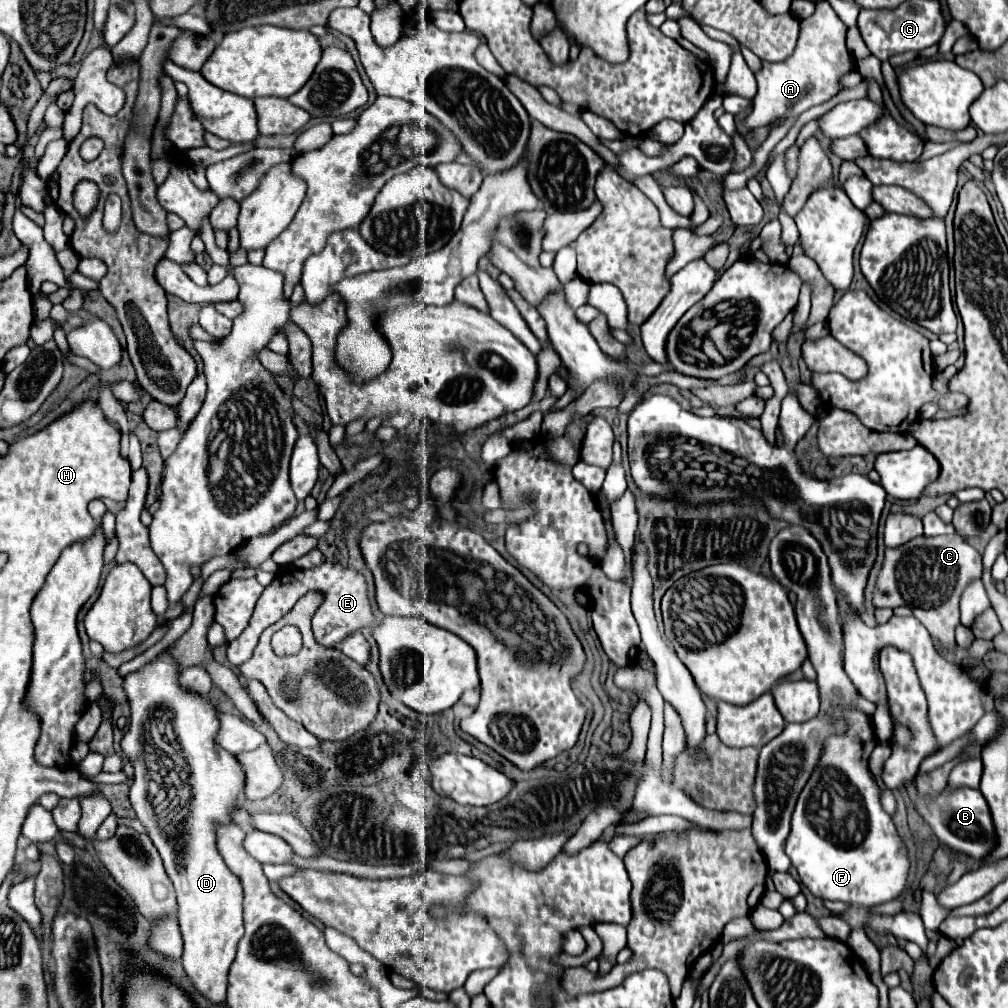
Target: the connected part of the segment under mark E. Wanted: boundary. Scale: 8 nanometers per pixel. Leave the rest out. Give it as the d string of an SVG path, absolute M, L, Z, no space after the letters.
M324 562L322 566L310 568L310 570L284 568L276 574L272 584L266 586L266 590L262 592L262 596L260 596L260 600L254 608L252 620L248 622L242 636L228 644L228 660L234 666L244 664L244 660L248 660L252 656L252 652L256 648L256 642L258 642L260 634L264 632L264 628L278 622L286 612L290 612L292 606L298 602L298 598L304 596L308 590L322 590L324 596L326 596L324 604L316 610L316 614L312 618L314 638L322 646L334 648L336 644L340 644L340 640L348 638L352 632L358 632L362 628L372 628L376 624L374 612L372 612L372 606L370 606L370 598L368 598L368 588L366 588L364 574L360 574L356 570L350 570L350 568L342 568L340 564L332 564L332 562Z

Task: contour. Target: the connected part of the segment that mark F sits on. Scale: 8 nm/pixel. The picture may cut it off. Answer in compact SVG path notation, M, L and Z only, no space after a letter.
M840 706L840 712L842 712L840 718L846 722L846 730L840 734L832 734L822 742L822 754L818 758L818 764L810 780L806 782L804 790L800 792L796 810L792 814L792 830L786 840L786 854L792 860L792 866L798 870L802 884L814 896L850 904L850 910L842 912L840 916L852 928L868 924L878 932L886 930L886 932L892 932L896 938L916 942L926 952L929 939L926 938L922 918L918 914L898 912L894 916L878 916L868 910L874 904L884 904L896 898L904 890L910 862L908 862L906 848L892 824L892 818L884 814L884 808L880 804L880 788L868 768L868 758L876 746L872 718L856 706Z

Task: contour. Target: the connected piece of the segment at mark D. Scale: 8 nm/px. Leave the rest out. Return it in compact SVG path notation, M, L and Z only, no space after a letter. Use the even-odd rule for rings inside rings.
M170 648L162 652L158 658L142 666L140 670L126 674L122 688L130 702L130 728L122 736L120 746L124 756L134 766L134 778L130 786L130 802L136 810L138 820L144 824L150 840L158 848L164 868L174 882L178 896L178 924L184 938L184 954L182 964L196 990L208 996L212 1002L226 1000L226 984L228 984L228 968L236 956L236 944L244 934L244 890L240 878L232 874L232 870L224 864L224 858L216 848L216 824L234 824L232 812L238 810L238 800L244 792L244 770L234 754L224 752L216 744L216 732L220 730L218 708L210 696L200 696L180 684L180 666L172 660ZM154 706L166 706L172 710L172 726L176 740L182 746L186 764L188 764L188 784L192 788L190 798L190 814L182 820L186 828L186 838L182 842L184 856L180 856L180 846L176 840L170 840L158 828L152 806L148 804L148 770L142 760L144 744L142 744L142 724L150 718L150 710Z

